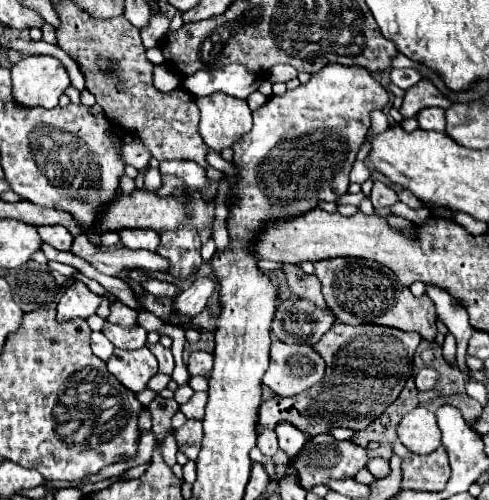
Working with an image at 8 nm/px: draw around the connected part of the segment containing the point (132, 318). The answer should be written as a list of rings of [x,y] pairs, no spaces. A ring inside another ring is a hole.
[[[114,299],[110,303],[110,323],[114,325],[122,325],[122,327],[136,327],[138,325],[138,311],[126,307],[120,299]]]

